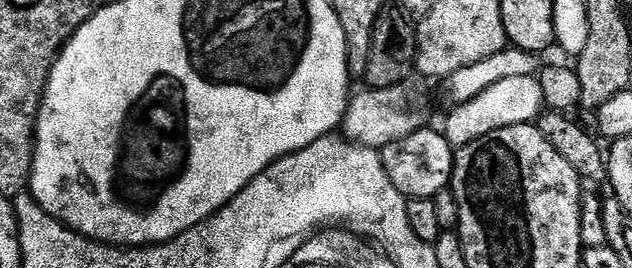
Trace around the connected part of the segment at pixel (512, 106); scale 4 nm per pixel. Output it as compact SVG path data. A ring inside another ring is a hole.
M534 75L504 77L476 98L454 107L455 111L447 117L444 126L446 140L451 147L461 149L496 129L534 123L543 114L545 103L541 82Z

